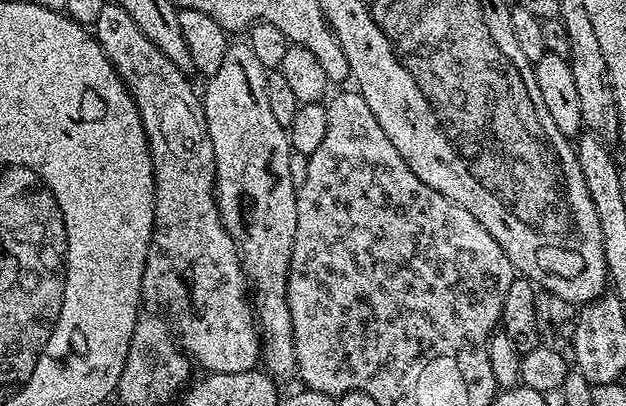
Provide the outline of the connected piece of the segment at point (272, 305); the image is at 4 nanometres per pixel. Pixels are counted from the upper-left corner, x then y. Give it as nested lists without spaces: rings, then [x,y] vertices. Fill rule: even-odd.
[[[232,42],[228,46],[225,58],[221,60],[221,69],[213,73],[206,80],[207,88],[202,88],[201,98],[203,101],[203,112],[207,122],[207,132],[213,141],[213,157],[215,158],[215,194],[219,204],[219,216],[223,218],[223,223],[227,227],[229,234],[234,237],[235,242],[239,244],[239,254],[243,260],[243,266],[249,276],[250,286],[255,286],[255,299],[253,295],[253,311],[257,316],[257,326],[261,332],[261,363],[270,374],[274,375],[276,380],[283,381],[286,375],[294,376],[295,369],[295,345],[293,343],[293,321],[289,315],[289,305],[287,304],[287,274],[291,264],[291,254],[293,253],[293,241],[297,233],[297,201],[295,196],[297,189],[293,185],[293,177],[289,177],[289,157],[291,156],[291,141],[288,128],[279,124],[277,117],[269,110],[269,96],[265,93],[265,81],[267,80],[268,68],[257,61],[253,54],[250,42],[243,43]]]

